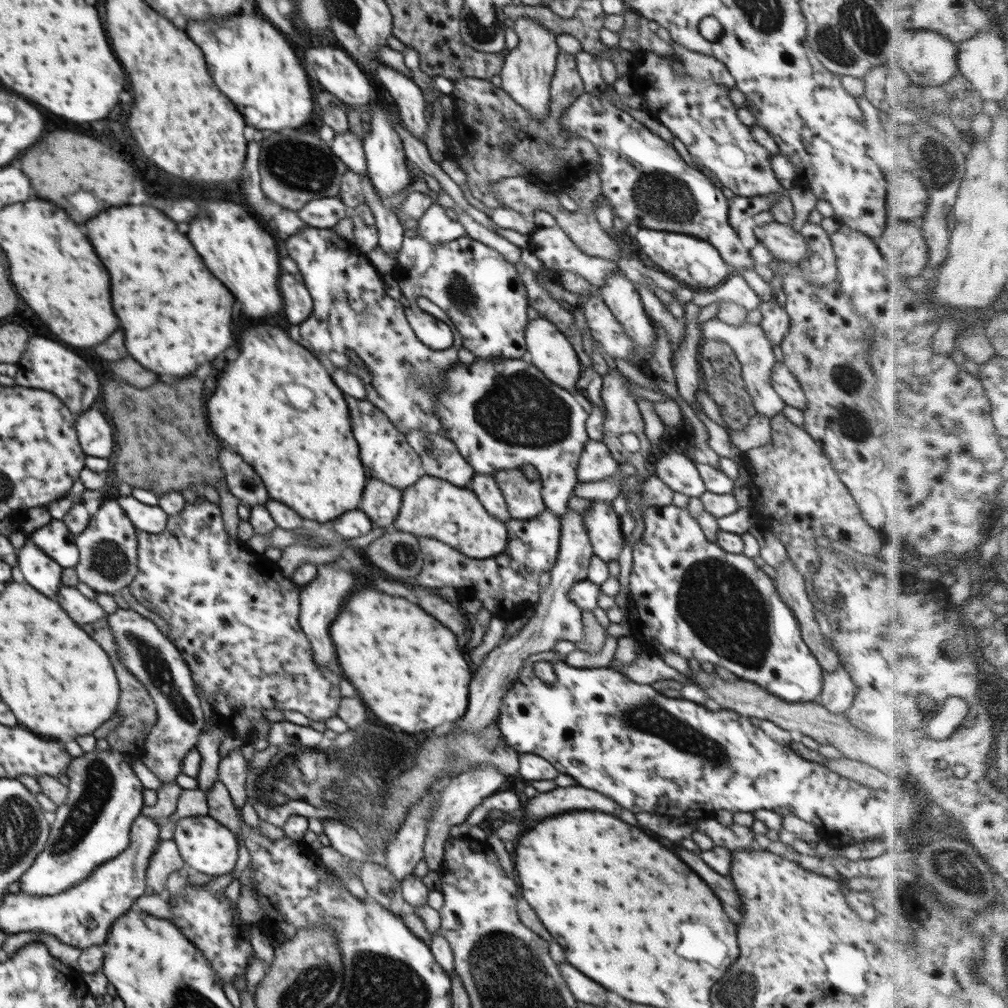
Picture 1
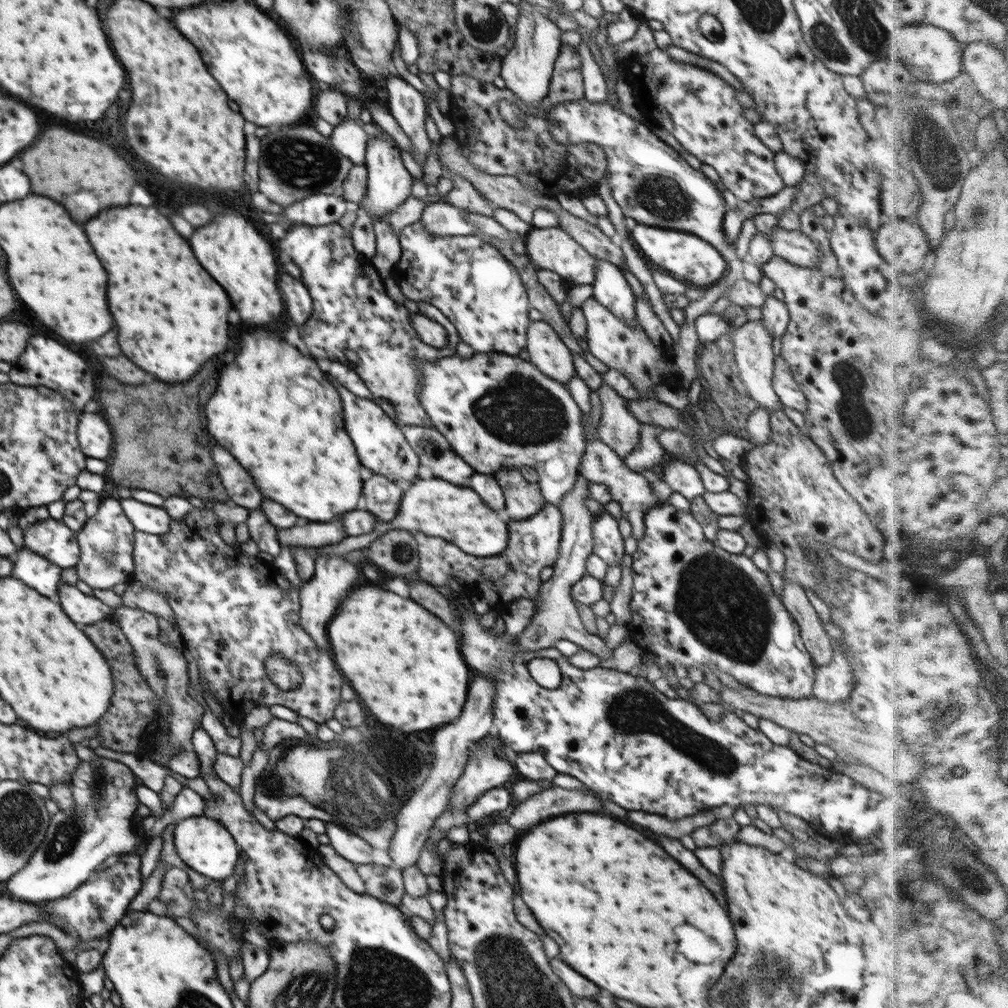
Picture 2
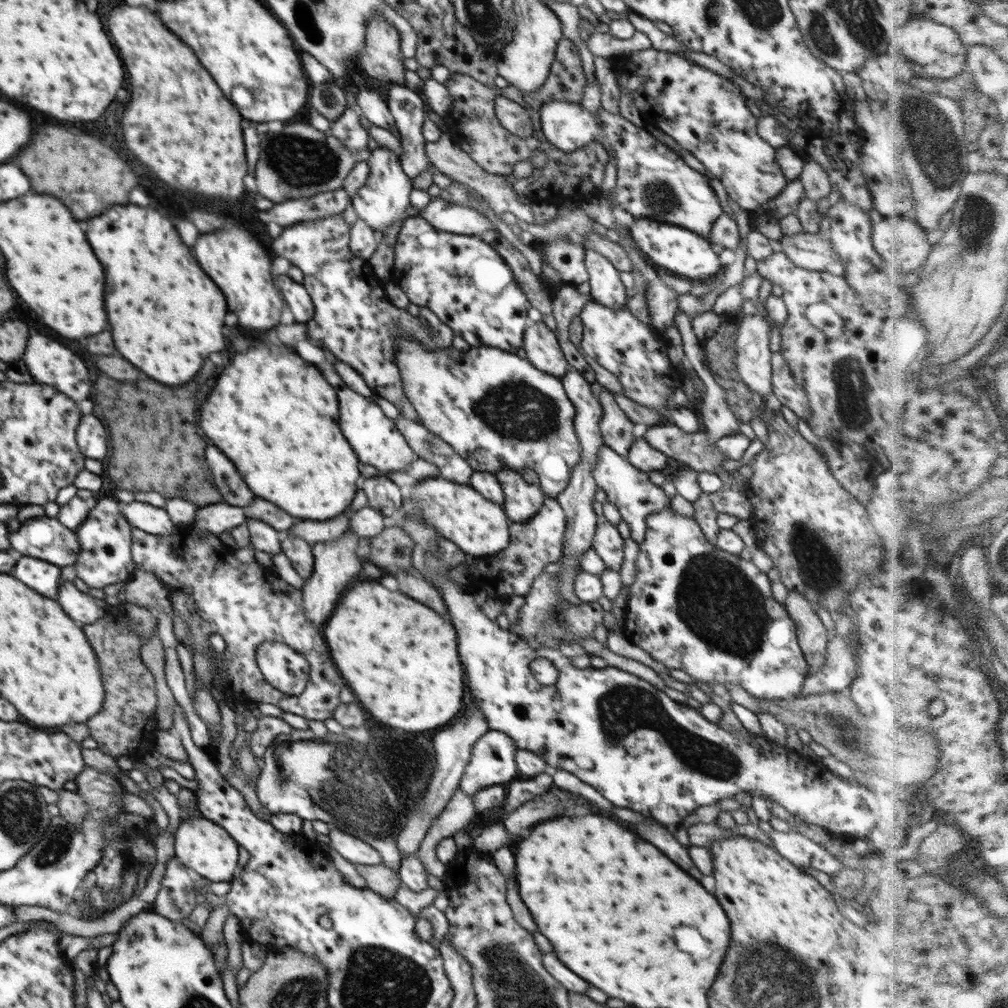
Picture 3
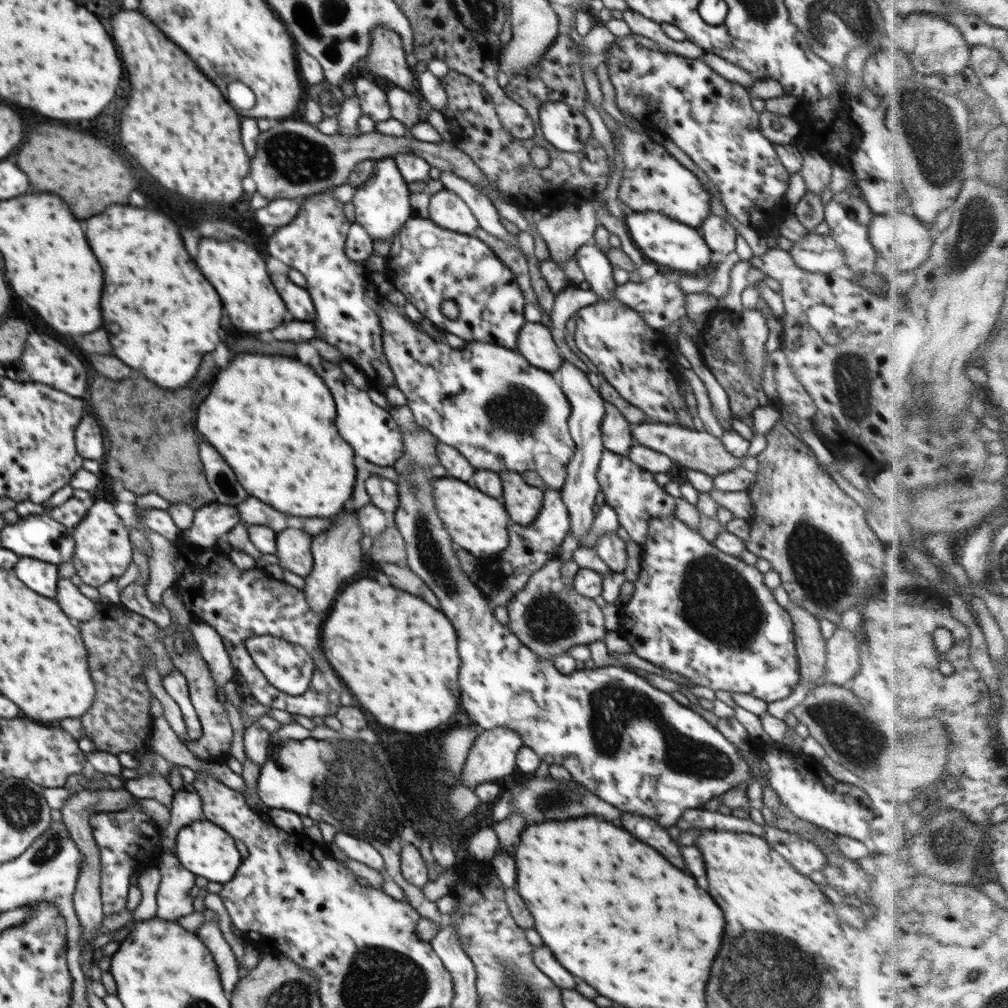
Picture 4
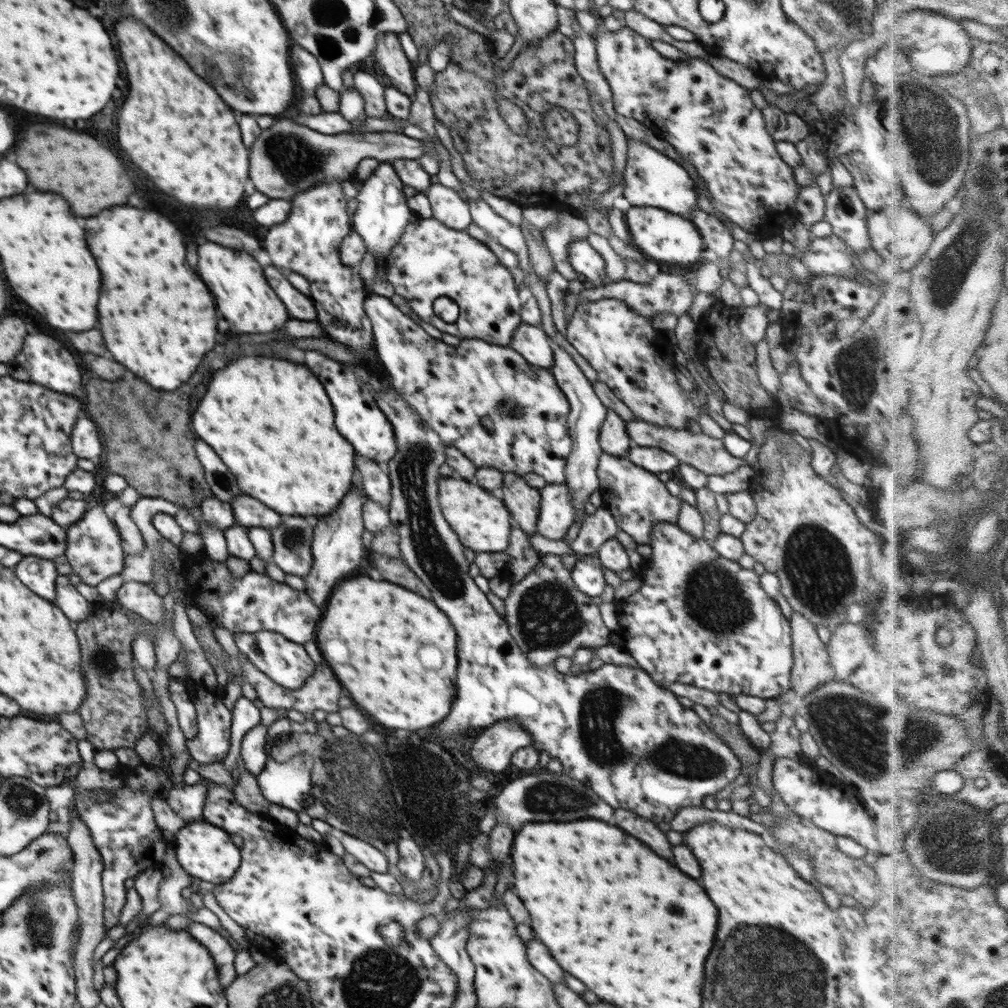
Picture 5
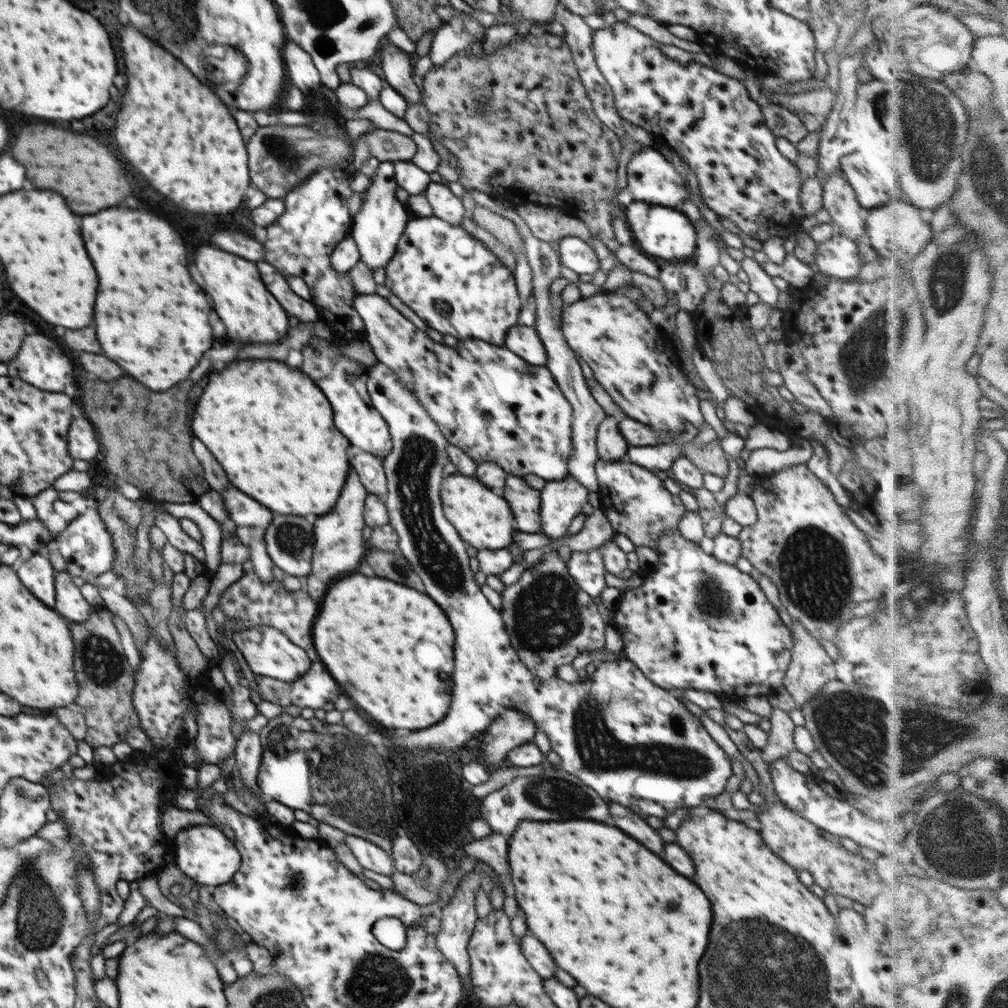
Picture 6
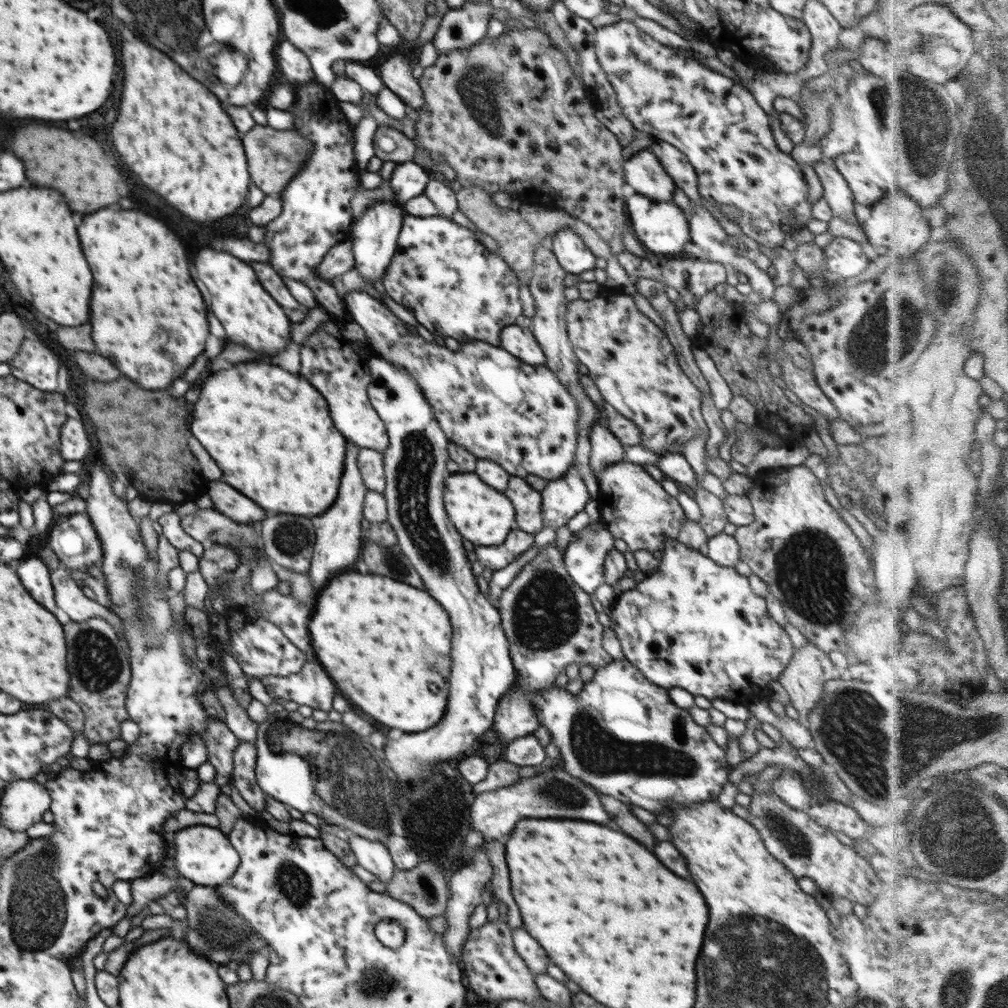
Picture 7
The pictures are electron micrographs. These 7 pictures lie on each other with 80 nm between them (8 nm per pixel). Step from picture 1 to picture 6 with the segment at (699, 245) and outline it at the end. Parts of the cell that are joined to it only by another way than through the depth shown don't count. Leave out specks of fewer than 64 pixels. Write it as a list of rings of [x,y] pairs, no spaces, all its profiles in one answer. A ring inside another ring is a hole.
[[[634,199],[624,211],[632,237],[644,254],[650,254],[650,258],[658,256],[664,260],[686,260],[688,256],[695,259],[694,251],[698,245],[697,232],[691,220],[680,210]]]

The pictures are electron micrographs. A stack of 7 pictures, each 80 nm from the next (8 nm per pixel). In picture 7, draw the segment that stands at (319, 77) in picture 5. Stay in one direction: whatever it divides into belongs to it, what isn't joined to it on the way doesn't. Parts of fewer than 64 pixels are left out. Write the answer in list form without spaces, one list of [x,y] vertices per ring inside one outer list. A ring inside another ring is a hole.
[[[282,39],[277,45],[275,59],[280,70],[279,74],[288,83],[300,85],[312,82],[317,77],[309,58],[288,40]]]

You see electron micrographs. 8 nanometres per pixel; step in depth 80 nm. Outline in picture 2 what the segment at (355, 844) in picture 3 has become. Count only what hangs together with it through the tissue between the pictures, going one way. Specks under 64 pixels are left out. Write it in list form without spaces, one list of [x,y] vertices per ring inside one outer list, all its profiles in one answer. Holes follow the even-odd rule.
[[[327,823],[325,827],[325,833],[330,839],[330,846],[340,856],[354,863],[355,866],[374,862],[374,859],[372,859],[374,847],[367,840],[340,825]]]

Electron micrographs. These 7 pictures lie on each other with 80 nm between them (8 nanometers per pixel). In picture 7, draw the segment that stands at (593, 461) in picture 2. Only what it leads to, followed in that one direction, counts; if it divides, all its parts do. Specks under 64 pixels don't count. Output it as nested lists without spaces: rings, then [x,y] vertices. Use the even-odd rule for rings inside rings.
[[[616,461],[606,464],[598,471],[599,494],[595,497],[599,507],[600,520],[614,539],[622,539],[627,543],[631,552],[646,549],[652,554],[659,555],[668,539],[676,539],[682,524],[686,520],[684,509],[674,498],[656,482],[641,465],[626,461]]]

